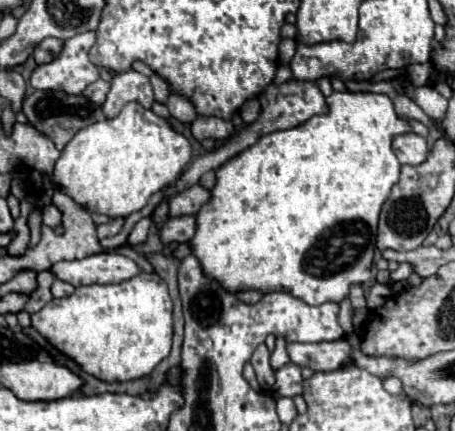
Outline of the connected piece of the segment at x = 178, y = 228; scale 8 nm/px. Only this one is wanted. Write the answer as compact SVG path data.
M181 215L181 217L169 217L161 229L161 241L163 243L185 243L191 241L197 229L197 217L195 215Z

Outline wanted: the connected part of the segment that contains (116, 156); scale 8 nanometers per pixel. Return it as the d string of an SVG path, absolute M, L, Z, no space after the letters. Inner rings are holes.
M127 103L115 119L83 127L67 143L55 165L53 183L87 211L127 217L143 209L153 193L173 183L191 161L191 153L189 139L175 131L169 119L159 117L141 103Z

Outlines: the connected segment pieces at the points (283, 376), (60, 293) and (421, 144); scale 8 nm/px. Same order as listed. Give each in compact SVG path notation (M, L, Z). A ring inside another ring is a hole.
M287 363L281 369L275 371L275 385L273 385L273 397L295 397L301 393L301 367L295 367L295 363Z
M55 281L53 283L53 287L51 287L51 293L53 293L53 297L67 297L67 295L71 295L75 291L75 287L73 285L69 285L69 283L65 283L65 281Z
M407 133L407 135L399 135L399 137L393 139L393 151L395 151L399 163L419 165L427 159L429 147L427 147L427 141L421 135Z

